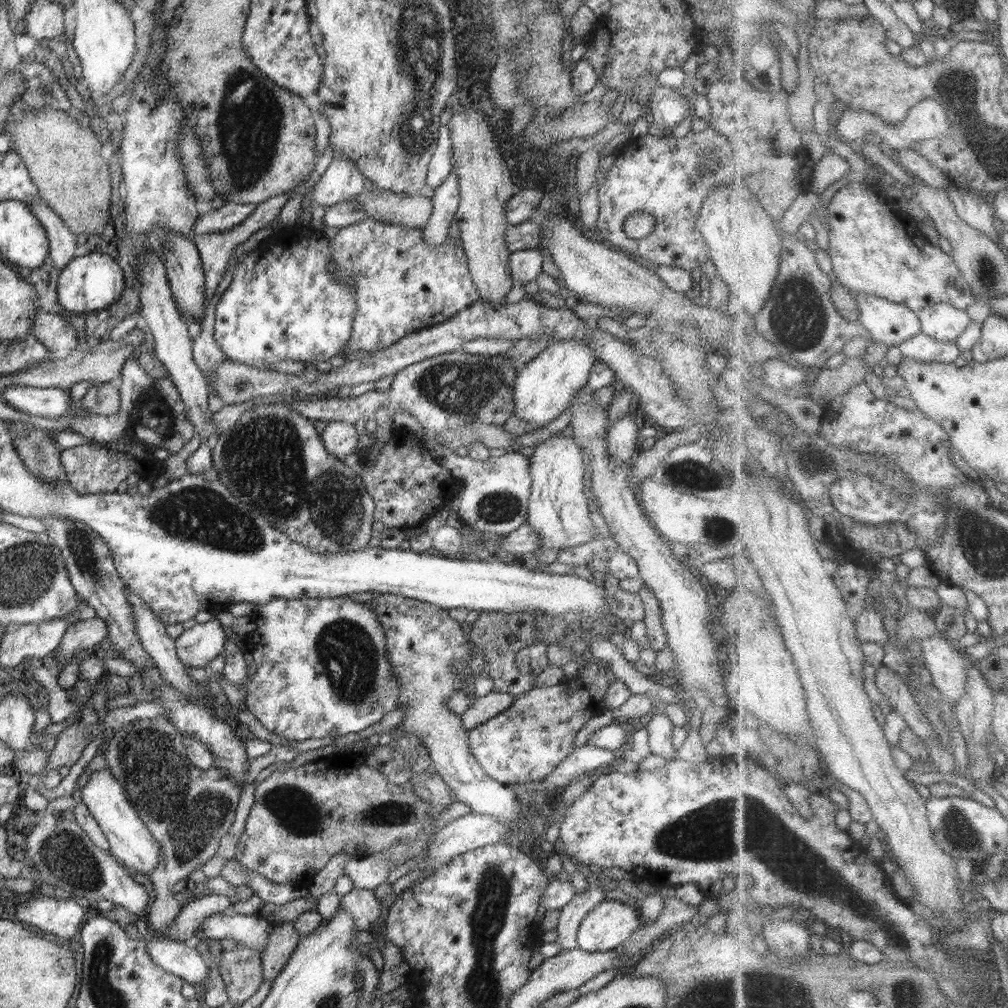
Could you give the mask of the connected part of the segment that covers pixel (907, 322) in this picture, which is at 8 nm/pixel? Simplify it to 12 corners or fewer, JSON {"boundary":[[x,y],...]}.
{"boundary":[[856,294],[861,324],[876,341],[901,346],[923,333],[919,312]]}

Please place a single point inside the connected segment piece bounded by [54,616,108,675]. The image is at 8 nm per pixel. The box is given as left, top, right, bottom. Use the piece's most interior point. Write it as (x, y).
(83, 636)

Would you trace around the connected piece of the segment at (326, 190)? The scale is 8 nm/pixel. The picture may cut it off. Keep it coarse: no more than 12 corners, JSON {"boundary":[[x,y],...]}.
{"boundary":[[352,160],[326,168],[301,202],[300,215],[349,201],[376,184],[366,180]]}

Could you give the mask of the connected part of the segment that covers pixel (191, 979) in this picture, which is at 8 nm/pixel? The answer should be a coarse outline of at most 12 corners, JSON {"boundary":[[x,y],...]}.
{"boundary":[[156,934],[146,947],[152,962],[194,986],[210,963],[191,941]]}

